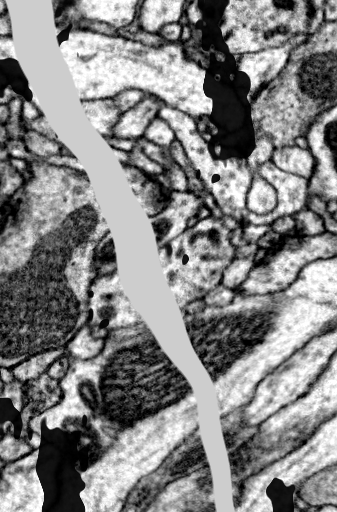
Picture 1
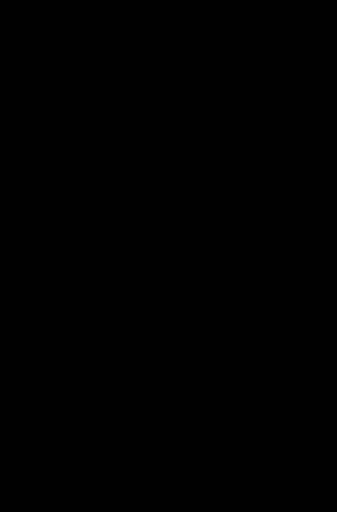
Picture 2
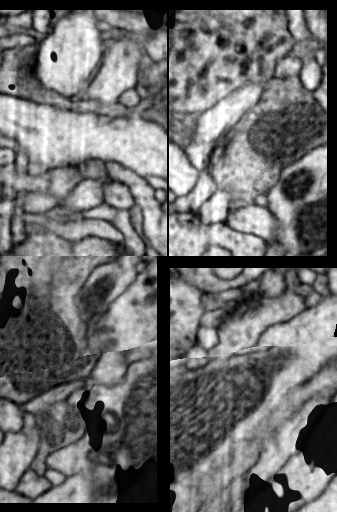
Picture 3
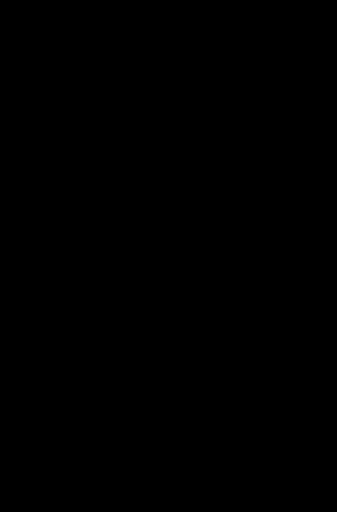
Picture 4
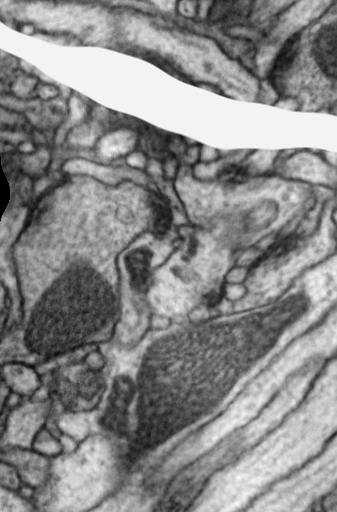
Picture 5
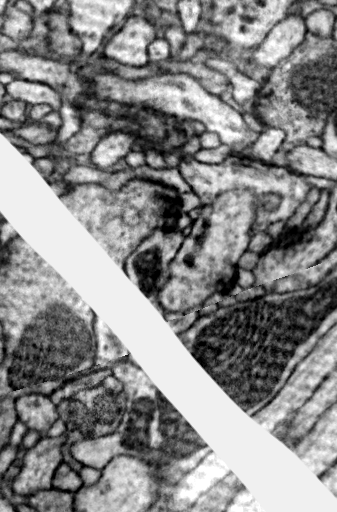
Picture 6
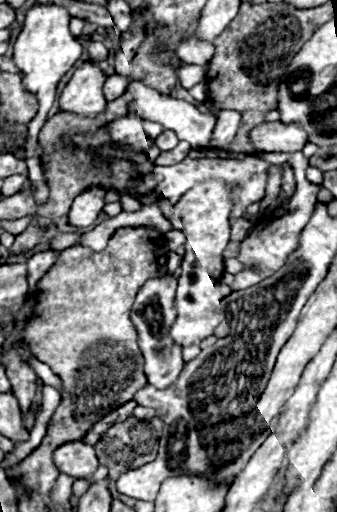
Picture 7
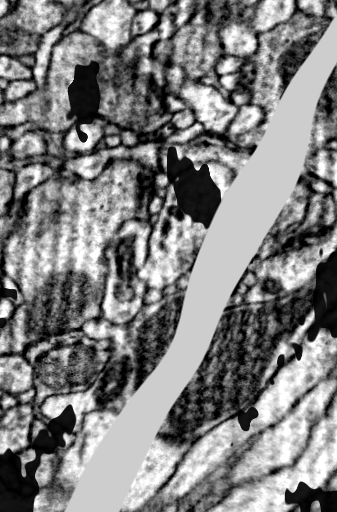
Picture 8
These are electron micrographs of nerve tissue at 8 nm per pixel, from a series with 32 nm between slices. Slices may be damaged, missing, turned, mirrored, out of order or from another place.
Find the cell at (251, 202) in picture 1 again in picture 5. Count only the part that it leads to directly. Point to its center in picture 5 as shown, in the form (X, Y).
(262, 215)

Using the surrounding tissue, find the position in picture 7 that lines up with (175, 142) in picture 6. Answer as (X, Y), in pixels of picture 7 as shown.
(148, 182)

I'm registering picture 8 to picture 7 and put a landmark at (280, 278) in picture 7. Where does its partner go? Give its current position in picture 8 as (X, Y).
(291, 300)

